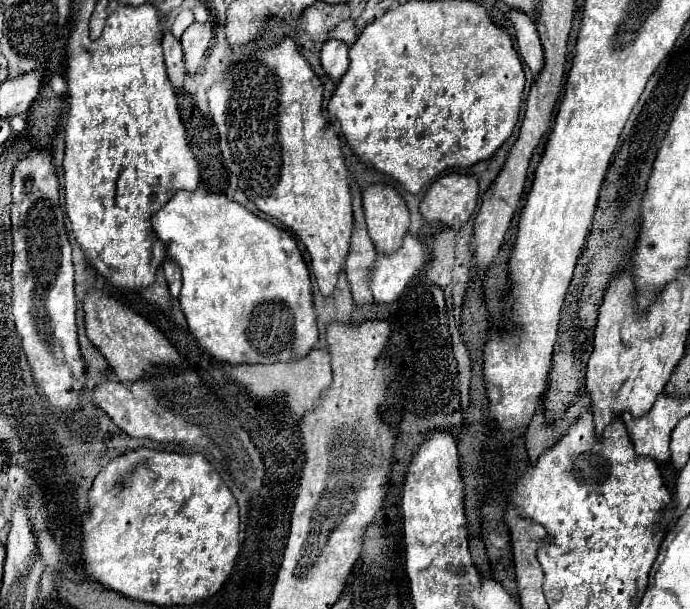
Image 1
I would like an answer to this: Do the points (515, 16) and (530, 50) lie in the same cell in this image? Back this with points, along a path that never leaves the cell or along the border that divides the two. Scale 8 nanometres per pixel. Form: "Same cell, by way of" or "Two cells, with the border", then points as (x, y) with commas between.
Same cell, by way of (527, 35)

